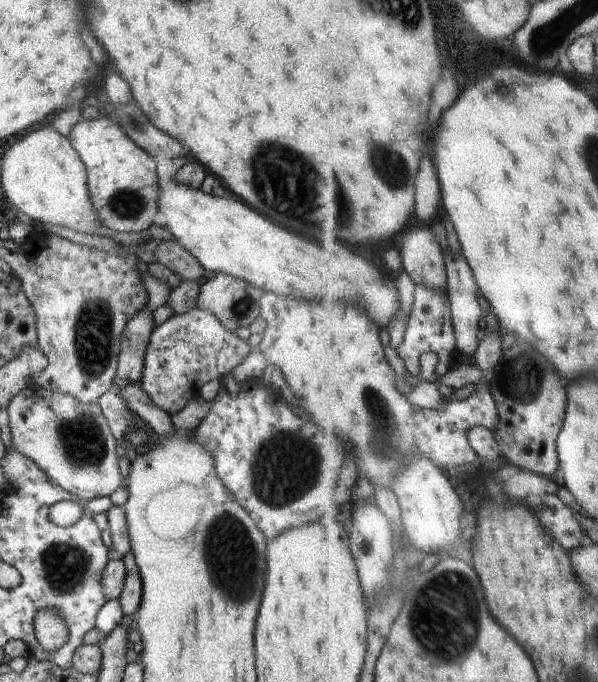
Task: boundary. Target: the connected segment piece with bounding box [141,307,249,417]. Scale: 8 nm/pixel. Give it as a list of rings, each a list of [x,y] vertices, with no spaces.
[[[194,307],[153,328],[144,352],[141,387],[160,410],[172,417],[190,400],[199,398],[204,384],[228,374],[248,356],[248,352],[238,352],[232,340],[222,340],[222,324],[212,312]]]

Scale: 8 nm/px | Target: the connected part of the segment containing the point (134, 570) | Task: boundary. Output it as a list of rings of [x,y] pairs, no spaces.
[[[132,550],[123,557],[124,566],[126,568],[126,578],[124,578],[124,588],[120,593],[120,608],[127,619],[136,616],[140,606],[140,594],[142,594],[142,582],[140,574],[138,574],[138,566],[132,556]]]

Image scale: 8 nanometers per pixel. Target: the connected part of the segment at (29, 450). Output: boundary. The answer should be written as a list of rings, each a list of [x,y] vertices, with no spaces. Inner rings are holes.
[[[40,387],[26,388],[10,399],[7,407],[10,434],[14,450],[29,458],[50,480],[83,502],[109,497],[124,484],[118,468],[117,440],[97,403],[82,404],[62,392],[50,392]]]

